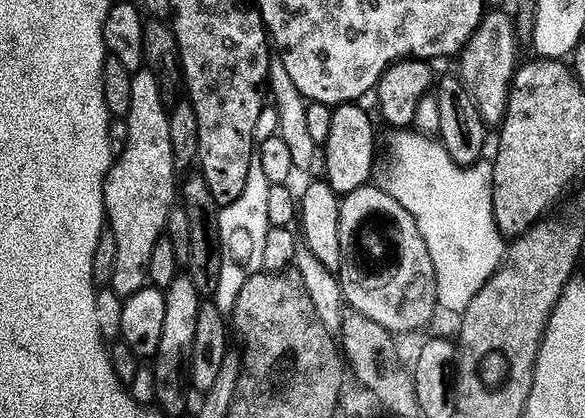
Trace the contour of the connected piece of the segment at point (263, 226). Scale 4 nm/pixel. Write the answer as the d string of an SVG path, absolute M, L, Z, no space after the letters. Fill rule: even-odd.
M254 163L247 174L247 186L243 186L243 194L235 198L235 202L224 205L219 211L219 234L222 265L219 270L219 280L213 286L213 303L219 311L226 314L232 313L235 298L243 283L253 273L262 271L263 249L265 236L270 224L267 216L267 194L270 186L269 180L263 174L260 164ZM245 236L253 236L253 252L245 252Z

